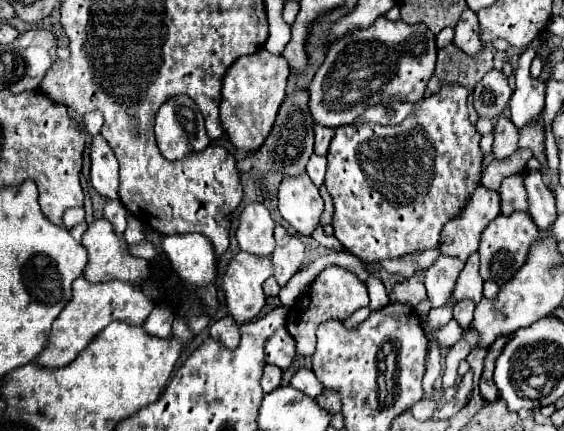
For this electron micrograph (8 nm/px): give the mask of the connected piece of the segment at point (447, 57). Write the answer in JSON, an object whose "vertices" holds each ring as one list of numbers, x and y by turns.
{"vertices":[[448,44,446,48,438,50,438,62,436,62,436,72,432,80,428,82,430,94,440,92,442,86,448,84,458,84,468,90,468,110,470,110,470,122,474,124,478,120,474,108,472,108,472,92,474,86,492,70,492,48,484,46,476,58,464,54,456,44]]}

